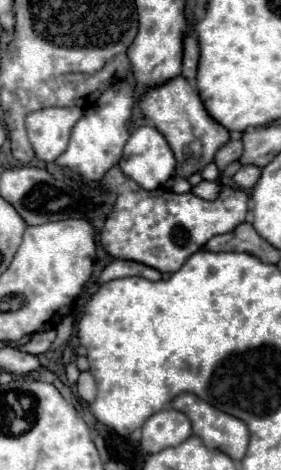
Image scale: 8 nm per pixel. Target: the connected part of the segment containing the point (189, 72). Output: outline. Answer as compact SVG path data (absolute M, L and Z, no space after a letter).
M188 34L184 38L184 64L182 64L182 76L190 82L196 80L198 70L198 40L194 34Z

